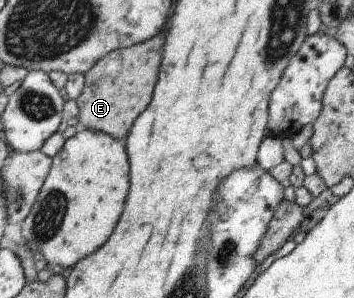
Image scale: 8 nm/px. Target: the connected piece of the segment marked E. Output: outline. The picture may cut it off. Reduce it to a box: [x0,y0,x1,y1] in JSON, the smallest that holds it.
[76,28,169,138]

